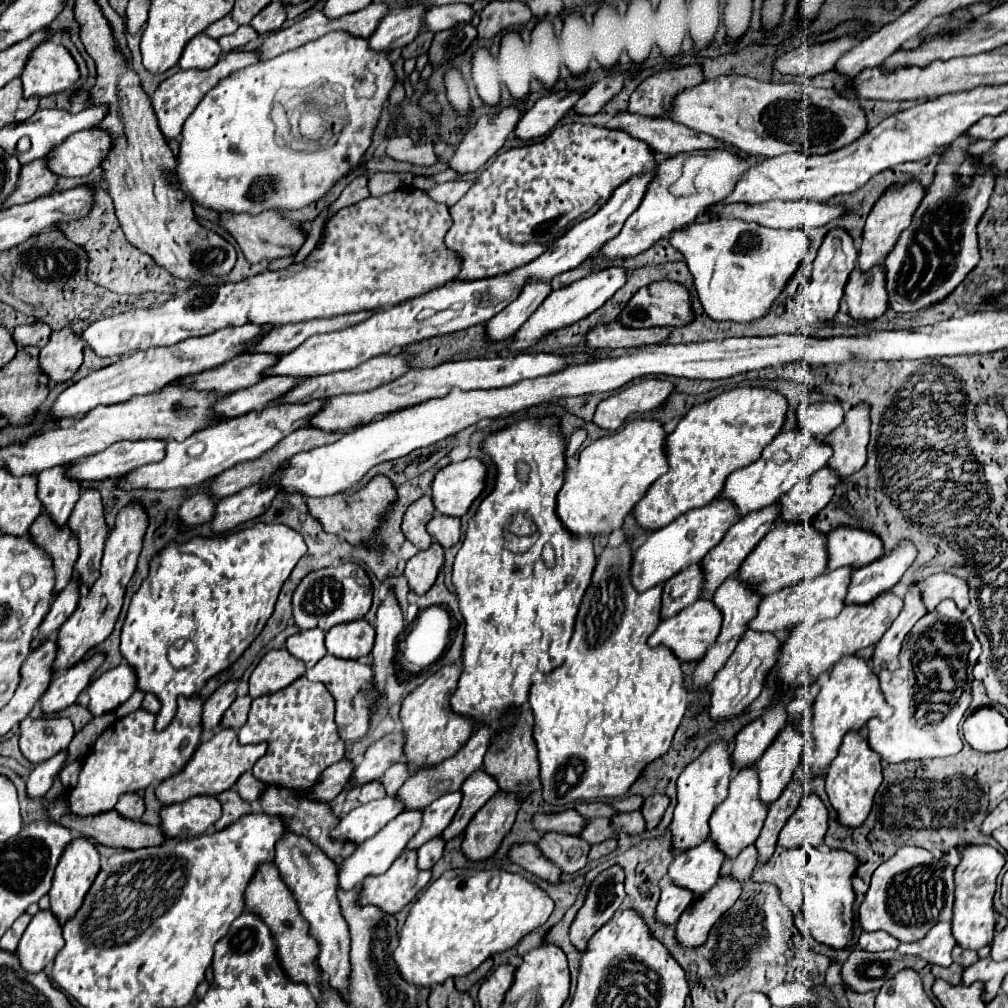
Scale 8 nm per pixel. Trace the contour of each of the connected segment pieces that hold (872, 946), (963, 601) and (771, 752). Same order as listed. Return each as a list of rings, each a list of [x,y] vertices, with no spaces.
[[[863,931],[857,943],[857,947],[863,951],[887,951],[887,949],[897,949],[897,945],[899,941],[885,931],[873,931],[873,933]]]
[[[935,573],[927,577],[919,587],[927,611],[933,611],[943,599],[953,599],[959,609],[969,607],[969,583],[963,577],[957,577],[953,573]]]
[[[801,721],[785,725],[785,729],[769,745],[767,753],[757,761],[761,779],[761,801],[767,805],[779,797],[785,785],[791,781],[795,769],[801,763],[801,753],[805,745],[813,747],[813,739],[801,731]]]

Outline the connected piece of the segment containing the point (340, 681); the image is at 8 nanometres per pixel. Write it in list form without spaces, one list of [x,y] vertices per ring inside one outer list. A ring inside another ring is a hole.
[[[325,655],[315,667],[307,671],[307,677],[311,681],[321,681],[329,689],[329,693],[337,701],[337,713],[335,721],[339,727],[339,737],[343,741],[357,741],[363,739],[371,725],[373,707],[381,701],[381,695],[373,683],[373,667],[353,661],[353,659],[337,659],[333,655]]]

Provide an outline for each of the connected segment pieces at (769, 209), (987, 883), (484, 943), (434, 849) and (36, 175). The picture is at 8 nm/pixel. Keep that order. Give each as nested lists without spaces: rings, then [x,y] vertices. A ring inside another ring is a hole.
[[[767,201],[753,205],[717,203],[709,207],[709,213],[713,217],[711,221],[695,221],[687,227],[675,229],[669,237],[669,243],[683,253],[689,271],[695,277],[697,295],[707,315],[715,321],[729,319],[747,323],[767,313],[773,299],[795,275],[799,263],[805,257],[809,247],[807,235],[793,227],[825,225],[841,213],[841,207],[827,207],[817,201]]]
[[[967,845],[961,849],[961,863],[955,869],[955,905],[953,905],[953,937],[963,949],[979,951],[991,945],[995,937],[995,879],[1005,865],[1005,857],[991,845]]]
[[[503,869],[445,871],[411,907],[393,957],[403,977],[419,987],[433,987],[447,977],[461,977],[477,969],[495,953],[511,949],[533,929],[541,927],[555,909],[555,901],[519,873]]]
[[[441,835],[433,837],[425,845],[421,845],[419,851],[417,851],[417,855],[419,855],[417,865],[419,865],[419,869],[431,869],[441,859],[443,849],[445,849],[445,839]]]
[[[35,159],[21,169],[19,177],[19,189],[11,195],[11,201],[7,205],[17,205],[17,203],[27,203],[33,201],[35,197],[47,195],[55,189],[59,175],[49,169],[49,159]]]

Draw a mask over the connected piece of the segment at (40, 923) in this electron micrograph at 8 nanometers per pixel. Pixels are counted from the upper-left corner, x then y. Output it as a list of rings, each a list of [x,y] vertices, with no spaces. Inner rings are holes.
[[[51,909],[37,911],[25,929],[17,955],[23,965],[23,969],[29,969],[31,973],[43,971],[47,963],[53,961],[55,953],[63,947],[61,937],[61,925],[59,919],[53,915]]]

